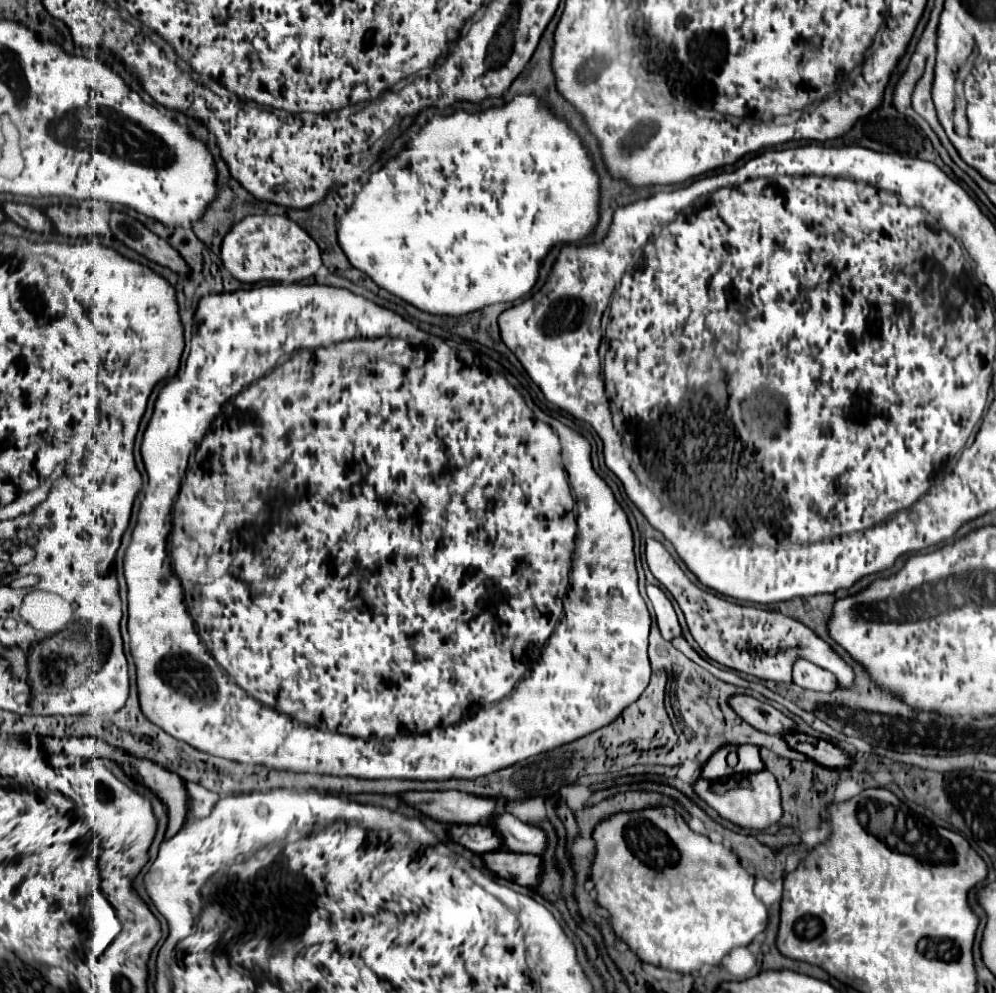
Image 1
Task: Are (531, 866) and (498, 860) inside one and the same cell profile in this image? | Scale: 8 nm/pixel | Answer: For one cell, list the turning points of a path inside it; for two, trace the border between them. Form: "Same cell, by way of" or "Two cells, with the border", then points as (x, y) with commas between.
Same cell, by way of (514, 868)

